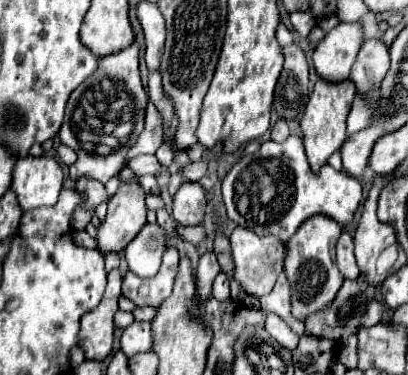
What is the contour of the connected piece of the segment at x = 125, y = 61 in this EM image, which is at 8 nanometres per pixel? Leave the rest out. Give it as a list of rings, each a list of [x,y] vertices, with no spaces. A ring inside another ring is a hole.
[[[132,43],[114,55],[98,59],[98,69],[92,73],[92,77],[78,85],[78,89],[74,89],[70,95],[58,137],[62,145],[68,145],[78,153],[78,161],[70,165],[70,177],[74,181],[80,177],[90,177],[100,183],[112,179],[124,167],[126,153],[142,133],[148,95],[140,83],[138,53],[138,43]],[[110,79],[120,81],[126,91],[110,91]]]

